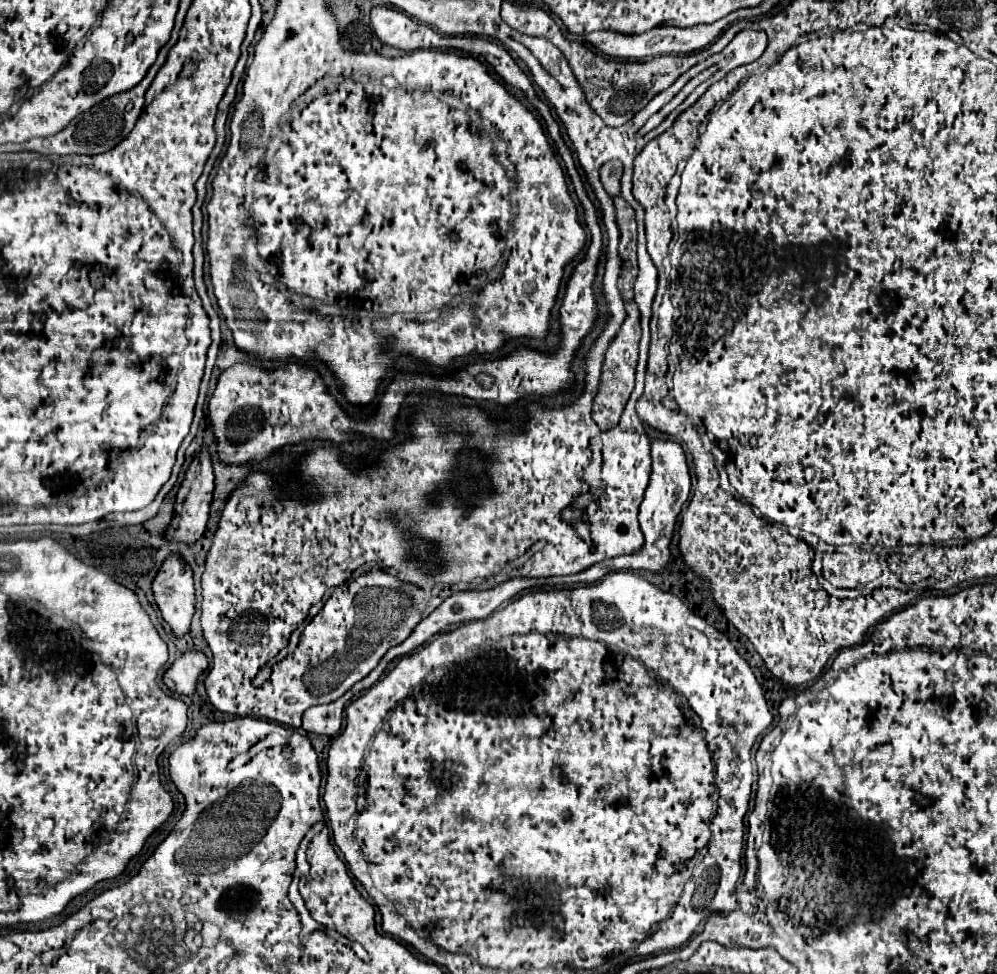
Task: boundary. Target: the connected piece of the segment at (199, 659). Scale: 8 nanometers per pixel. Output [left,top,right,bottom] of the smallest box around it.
[164,650,208,694]

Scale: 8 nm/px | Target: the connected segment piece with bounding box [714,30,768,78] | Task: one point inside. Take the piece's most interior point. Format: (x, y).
(748, 45)

